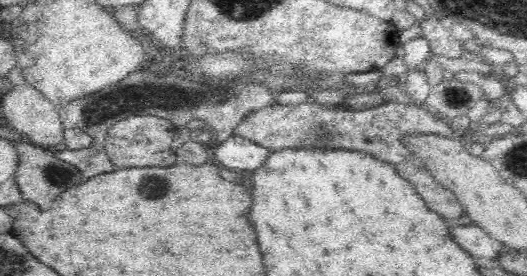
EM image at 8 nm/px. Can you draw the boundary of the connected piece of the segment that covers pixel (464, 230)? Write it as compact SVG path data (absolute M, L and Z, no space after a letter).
M451 223L451 233L455 241L474 258L497 259L506 245L493 238L479 225L456 225Z

